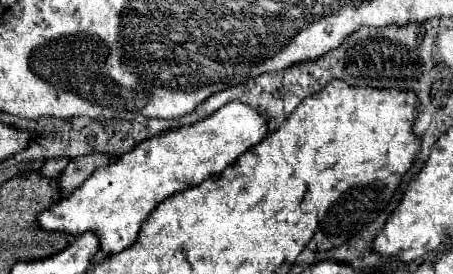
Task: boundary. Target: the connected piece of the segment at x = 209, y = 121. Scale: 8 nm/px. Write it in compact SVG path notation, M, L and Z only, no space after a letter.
M233 100L219 108L213 116L143 140L137 148L119 156L109 166L95 170L81 188L41 214L41 226L45 230L61 230L67 234L83 234L93 230L101 234L101 250L109 254L123 252L139 240L143 222L165 198L199 186L209 176L221 174L267 134L267 114Z

